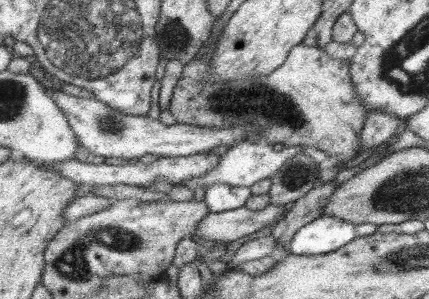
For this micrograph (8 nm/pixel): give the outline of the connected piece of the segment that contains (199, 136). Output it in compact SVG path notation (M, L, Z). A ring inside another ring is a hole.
M45 88L45 92L55 101L55 104L64 112L66 119L69 121L72 131L77 135L78 141L95 155L101 155L103 158L118 158L124 161L129 161L134 158L141 158L142 155L150 153L158 158L168 157L188 157L211 151L215 147L231 148L233 145L240 143L245 139L245 135L249 133L246 126L230 126L221 130L213 130L212 128L200 127L188 124L165 125L160 120L148 118L141 115L126 115L120 110L109 108L105 103L102 103L98 98L82 98L74 96L62 91L62 89L50 91Z

